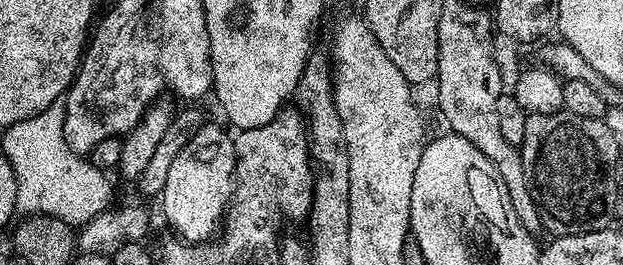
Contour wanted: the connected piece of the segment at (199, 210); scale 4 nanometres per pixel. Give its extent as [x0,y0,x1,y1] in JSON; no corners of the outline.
[160,125,234,244]

